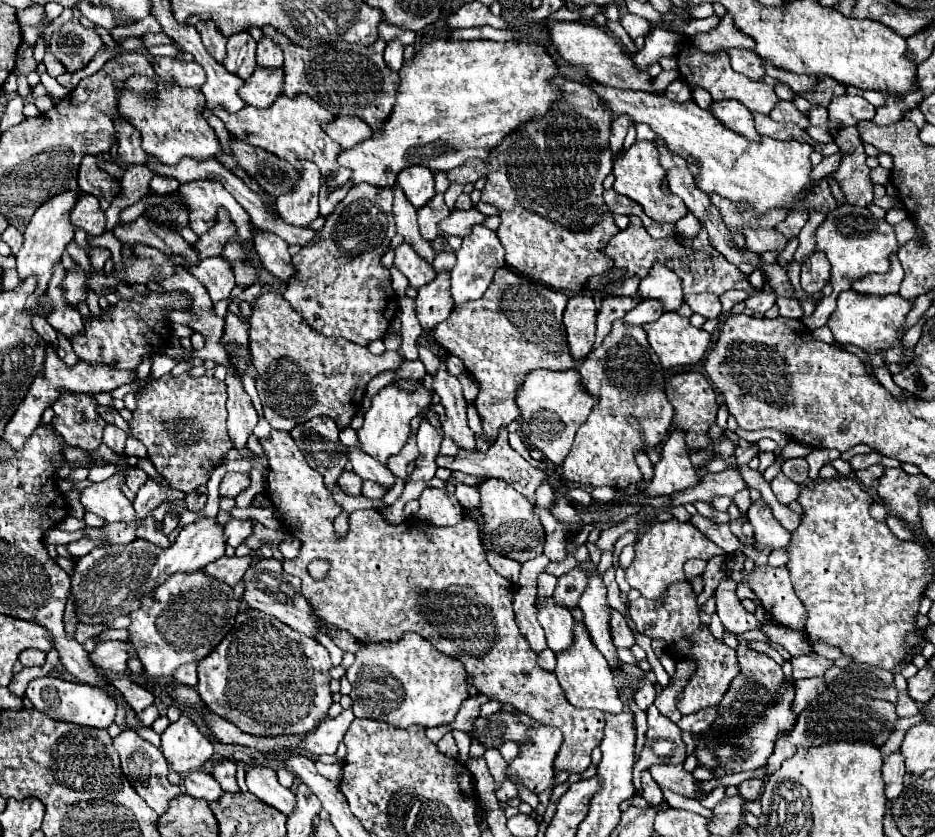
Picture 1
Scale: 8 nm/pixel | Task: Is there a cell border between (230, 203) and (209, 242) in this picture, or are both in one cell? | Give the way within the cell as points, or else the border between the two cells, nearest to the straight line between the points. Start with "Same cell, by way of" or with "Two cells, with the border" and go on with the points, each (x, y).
Two cells, with the border (199, 236), (207, 233), (212, 228), (215, 218), (218, 216), (218, 211), (221, 208), (226, 208), (231, 220), (236, 224), (238, 235), (243, 239)

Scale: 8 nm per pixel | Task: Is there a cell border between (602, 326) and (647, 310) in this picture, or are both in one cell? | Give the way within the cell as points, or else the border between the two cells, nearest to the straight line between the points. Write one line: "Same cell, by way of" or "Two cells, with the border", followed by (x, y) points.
Two cells, with the border (623, 319), (626, 313), (635, 309), (635, 306), (642, 303), (645, 298)

